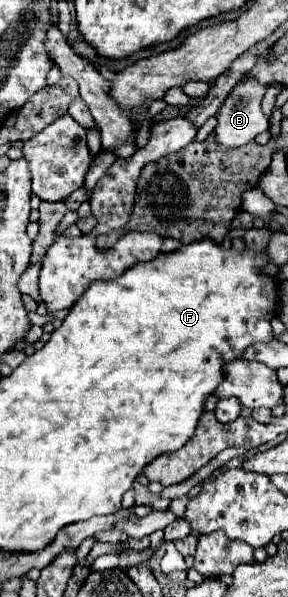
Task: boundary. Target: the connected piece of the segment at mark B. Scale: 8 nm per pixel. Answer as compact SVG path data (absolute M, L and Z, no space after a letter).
M242 82L232 88L218 110L218 144L242 146L268 130L268 118L260 110L264 92L266 88L258 82Z

